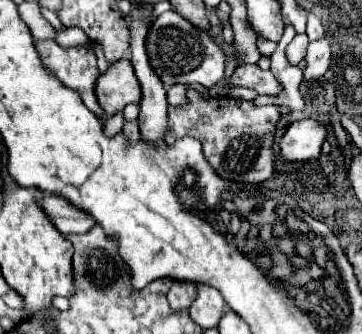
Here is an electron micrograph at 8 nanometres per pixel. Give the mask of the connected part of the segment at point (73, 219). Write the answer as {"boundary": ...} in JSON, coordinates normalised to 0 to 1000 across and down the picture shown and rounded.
{"boundary":[[[108,578],[108,614],[124,632],[124,644],[135,650],[135,662],[152,674],[152,686],[163,686],[163,698],[191,704],[191,698],[240,698],[262,662],[251,662],[251,650],[240,650],[240,638],[218,638],[218,626],[196,626],[196,614],[185,614],[185,602],[174,602],[174,590],[152,590],[141,578]]]}

